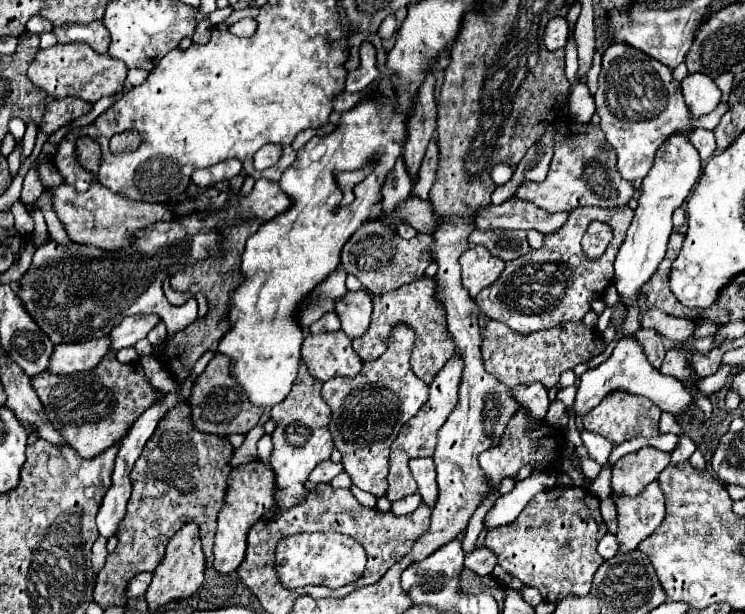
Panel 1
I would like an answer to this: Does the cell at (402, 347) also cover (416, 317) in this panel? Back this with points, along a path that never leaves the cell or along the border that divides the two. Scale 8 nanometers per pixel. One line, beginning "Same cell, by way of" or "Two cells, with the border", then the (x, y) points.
Two cells, with the border (377, 359), (387, 349), (389, 335), (391, 335), (393, 327), (405, 324), (412, 327), (416, 335), (415, 349), (410, 358), (410, 368), (414, 373)

